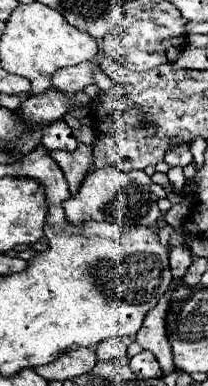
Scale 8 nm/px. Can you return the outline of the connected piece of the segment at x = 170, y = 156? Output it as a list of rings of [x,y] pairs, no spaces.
[[[188,144],[170,146],[170,150],[164,156],[164,162],[170,166],[186,166],[188,162],[192,162],[192,152],[190,152]]]

